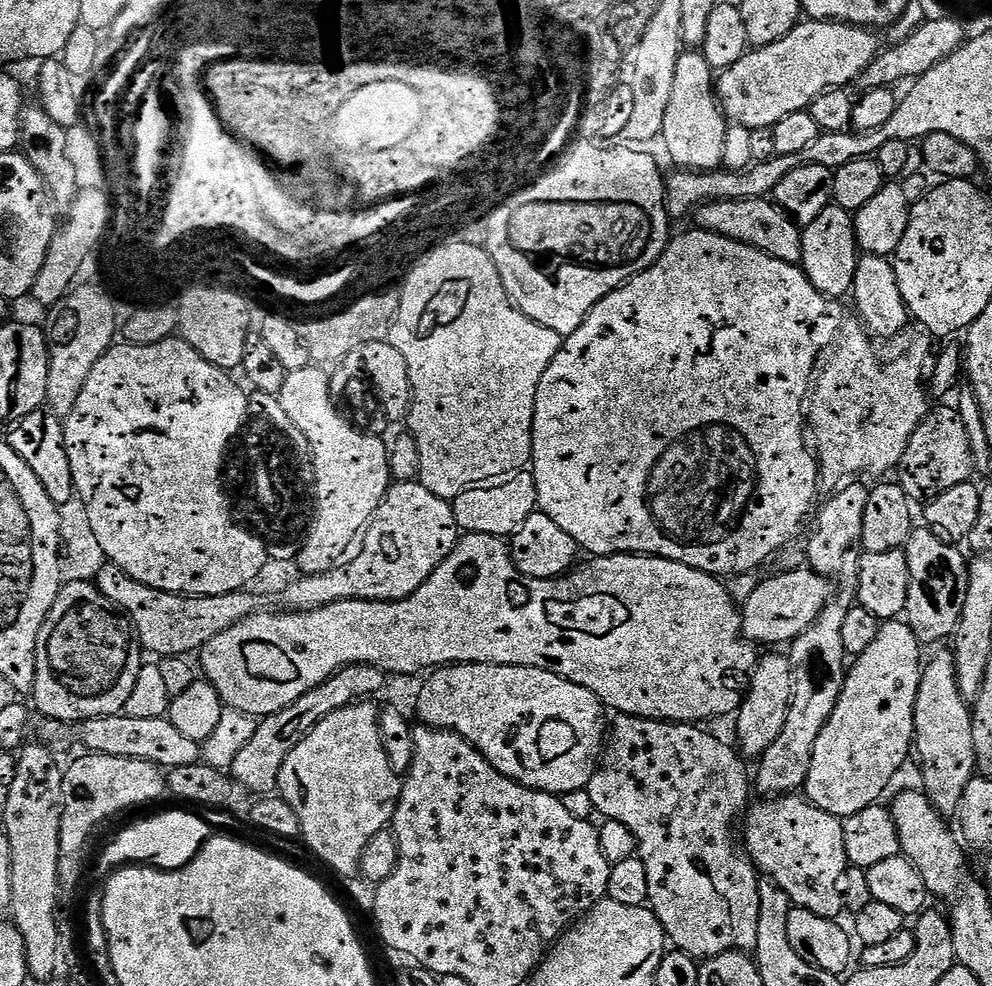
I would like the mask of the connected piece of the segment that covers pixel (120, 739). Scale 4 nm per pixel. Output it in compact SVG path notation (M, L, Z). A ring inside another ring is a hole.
M123 714L83 721L79 725L80 740L89 753L110 754L118 758L138 758L159 768L171 770L178 766L199 764L202 760L201 741L185 738L166 718L130 718Z

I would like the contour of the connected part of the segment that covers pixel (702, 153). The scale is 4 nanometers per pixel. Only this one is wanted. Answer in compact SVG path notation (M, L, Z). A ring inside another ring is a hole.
M684 50L674 70L674 86L666 106L666 122L662 133L664 148L680 170L710 172L722 165L722 146L726 146L726 130L730 127L716 98L714 69L703 51Z

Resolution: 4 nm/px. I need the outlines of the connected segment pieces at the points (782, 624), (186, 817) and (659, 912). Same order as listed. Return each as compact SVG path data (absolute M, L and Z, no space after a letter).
M807 566L796 568L793 572L780 572L769 580L761 579L750 598L743 601L743 637L757 646L763 644L791 645L822 614L830 599L830 581Z
M160 812L132 824L112 845L108 852L114 859L124 859L132 866L155 866L161 870L184 868L210 839L208 824L192 812Z
M623 714L617 715L615 718L617 720L613 724L611 721L610 724L611 736L606 744L602 763L597 767L596 773L592 775L592 781L588 783L587 790L590 798L594 798L594 806L601 817L614 822L622 822L636 836L638 855L644 861L646 874L650 878L648 904L653 914L659 918L664 927L667 939L679 951L697 958L721 956L723 952L751 953L758 942L758 890L760 889L761 877L758 875L756 865L752 863L737 836L738 821L750 804L750 799L748 800L750 772L744 769L743 762L745 763L745 761L742 759L741 753L733 745L732 749L730 745L723 744L718 737L703 732L703 727L695 724L671 724L668 720L647 720L641 716L626 716Z

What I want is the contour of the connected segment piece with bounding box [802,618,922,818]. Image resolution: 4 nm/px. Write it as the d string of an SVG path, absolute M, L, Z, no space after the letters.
M897 618L881 623L880 636L860 656L851 661L844 678L844 689L834 706L834 714L822 726L818 742L814 742L814 758L810 758L810 774L806 778L803 795L826 814L841 818L858 814L881 799L880 795L888 788L888 783L900 772L900 767L914 752L916 727L914 710L918 702L918 686L922 671L920 660L922 645L914 630L903 619Z

